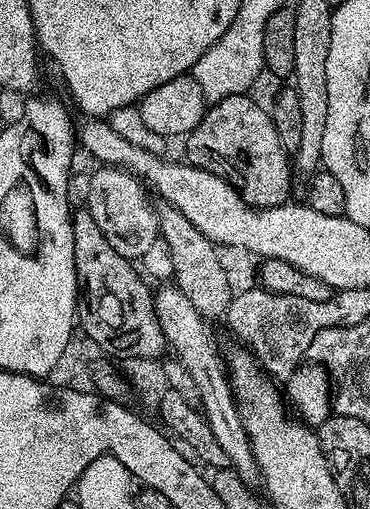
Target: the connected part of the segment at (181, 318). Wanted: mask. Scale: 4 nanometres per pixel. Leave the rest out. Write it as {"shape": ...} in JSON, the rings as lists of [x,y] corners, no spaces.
{"shape":[[[161,285],[153,296],[153,312],[157,314],[159,329],[163,329],[168,350],[176,360],[181,362],[187,372],[191,373],[198,390],[199,407],[203,412],[207,425],[219,441],[220,448],[229,458],[228,466],[237,474],[243,485],[257,489],[262,486],[261,470],[255,461],[255,453],[249,444],[245,426],[241,424],[239,405],[233,397],[229,386],[223,359],[217,356],[215,343],[209,333],[207,320],[204,315],[183,297],[183,293],[175,285]]]}

